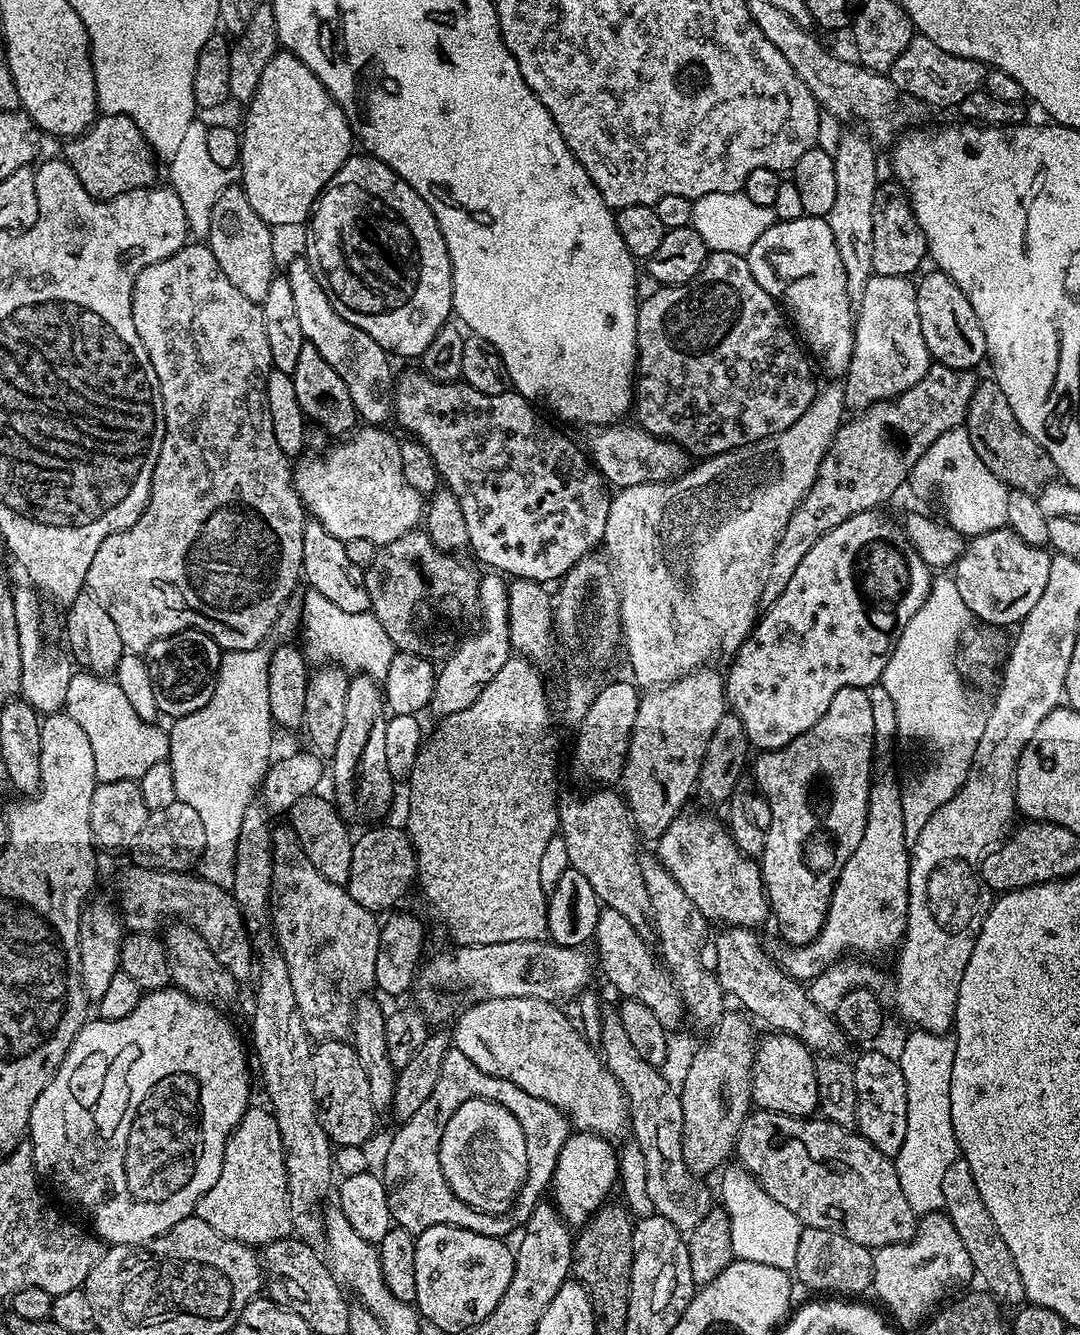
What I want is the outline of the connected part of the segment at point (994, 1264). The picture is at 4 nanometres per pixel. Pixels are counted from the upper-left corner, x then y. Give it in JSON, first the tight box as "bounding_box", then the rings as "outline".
{"bounding_box":[942,1158,1026,1305],"outline":[[[957,1158],[946,1169],[942,1177],[943,1211],[954,1222],[954,1230],[958,1230],[958,1238],[962,1238],[962,1246],[966,1246],[966,1254],[970,1254],[973,1273],[978,1277],[985,1289],[996,1297],[1001,1305],[1025,1303],[1026,1297],[1022,1286],[1022,1274],[1018,1274],[1018,1266],[1010,1255],[1006,1242],[1002,1242],[1002,1234],[998,1234],[998,1226],[994,1226],[994,1218],[990,1218],[990,1210],[986,1210],[986,1202],[982,1202],[982,1194],[978,1194],[978,1186],[974,1182],[974,1174],[970,1174],[970,1166],[963,1158]]]}

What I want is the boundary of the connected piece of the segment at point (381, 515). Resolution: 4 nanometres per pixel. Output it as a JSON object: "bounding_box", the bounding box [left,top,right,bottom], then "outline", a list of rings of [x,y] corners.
{"bounding_box":[292,426,426,546],"outline":[[[384,426],[361,427],[347,438],[333,443],[323,454],[309,455],[308,460],[301,459],[301,464],[295,465],[292,481],[307,515],[330,530],[334,538],[345,542],[366,538],[379,546],[394,542],[394,538],[402,538],[402,534],[413,531],[421,523],[426,511],[425,497],[406,482],[406,474],[402,474],[400,440],[392,437],[386,429]]]}

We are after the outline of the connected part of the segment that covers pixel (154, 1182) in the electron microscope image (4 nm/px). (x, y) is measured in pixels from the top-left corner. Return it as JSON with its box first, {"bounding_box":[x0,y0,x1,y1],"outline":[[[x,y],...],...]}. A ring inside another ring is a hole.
{"bounding_box":[26,986,252,1246],"outline":[[[169,986],[166,988],[145,991],[140,997],[138,1006],[136,1006],[126,1018],[118,1018],[117,1020],[102,1020],[99,1018],[89,1019],[82,1026],[82,1030],[78,1030],[78,1034],[74,1038],[74,1042],[70,1046],[70,1050],[66,1054],[62,1066],[58,1066],[54,1078],[50,1078],[46,1090],[42,1090],[42,1094],[38,1094],[38,1102],[34,1102],[34,1110],[30,1110],[30,1122],[28,1123],[26,1140],[27,1143],[32,1145],[32,1161],[36,1167],[37,1177],[39,1177],[45,1185],[48,1183],[62,1199],[69,1200],[72,1204],[77,1204],[77,1206],[84,1212],[89,1212],[89,1214],[92,1215],[92,1225],[90,1225],[91,1231],[99,1236],[100,1239],[104,1241],[105,1245],[134,1244],[143,1246],[154,1238],[164,1236],[171,1228],[178,1226],[178,1222],[182,1222],[186,1217],[195,1213],[197,1202],[207,1194],[210,1190],[210,1186],[214,1186],[214,1182],[218,1182],[218,1174],[222,1174],[222,1158],[224,1157],[224,1151],[226,1150],[226,1142],[230,1138],[230,1134],[238,1126],[240,1119],[244,1117],[246,1109],[250,1107],[251,1100],[248,1099],[252,1096],[252,1080],[248,1077],[248,1060],[250,1064],[250,1052],[246,1047],[245,1037],[243,1040],[243,1038],[236,1033],[235,1026],[232,1025],[220,1012],[223,1011],[221,1011],[219,1007],[203,1003],[199,1000],[193,1000],[191,996],[186,995],[185,992],[181,992],[179,988]]]}

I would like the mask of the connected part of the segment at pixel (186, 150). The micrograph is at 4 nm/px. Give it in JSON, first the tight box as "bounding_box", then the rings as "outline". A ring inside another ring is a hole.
{"bounding_box":[167,118,230,242],"outline":[[[197,118],[190,122],[184,140],[181,140],[178,145],[177,152],[167,161],[167,183],[178,194],[178,198],[182,198],[182,207],[186,210],[189,233],[200,242],[207,241],[210,230],[210,214],[214,210],[214,202],[218,202],[218,194],[222,194],[222,190],[227,188],[230,183],[229,169],[218,166],[218,162],[213,162],[209,152],[206,151],[206,134],[209,125],[203,124],[202,120]]]}

